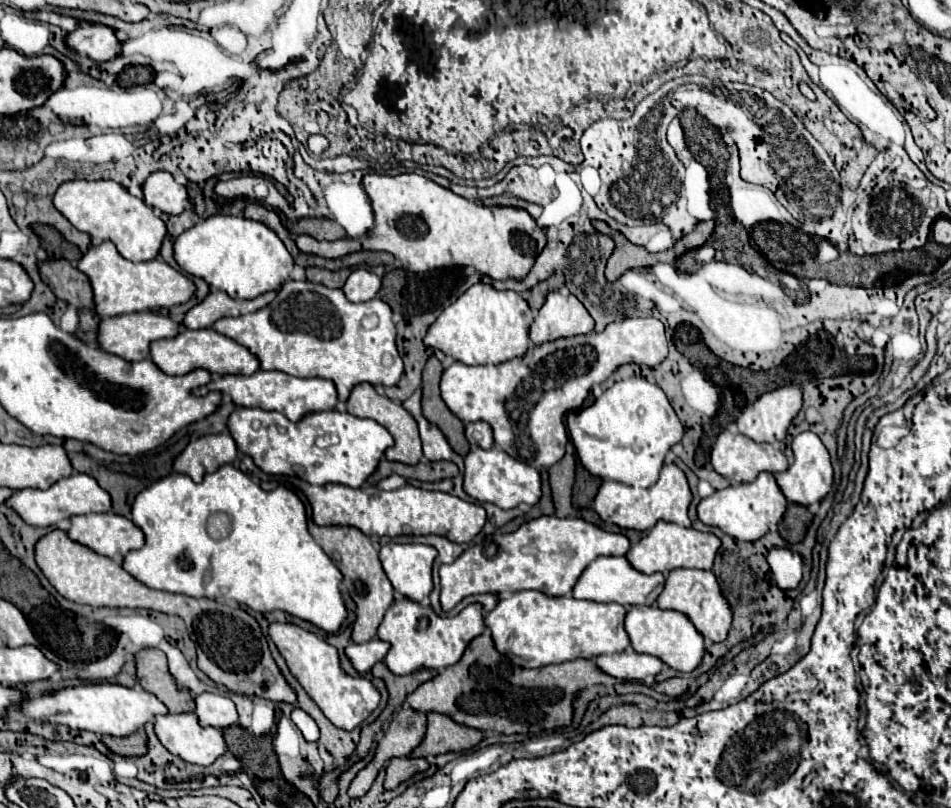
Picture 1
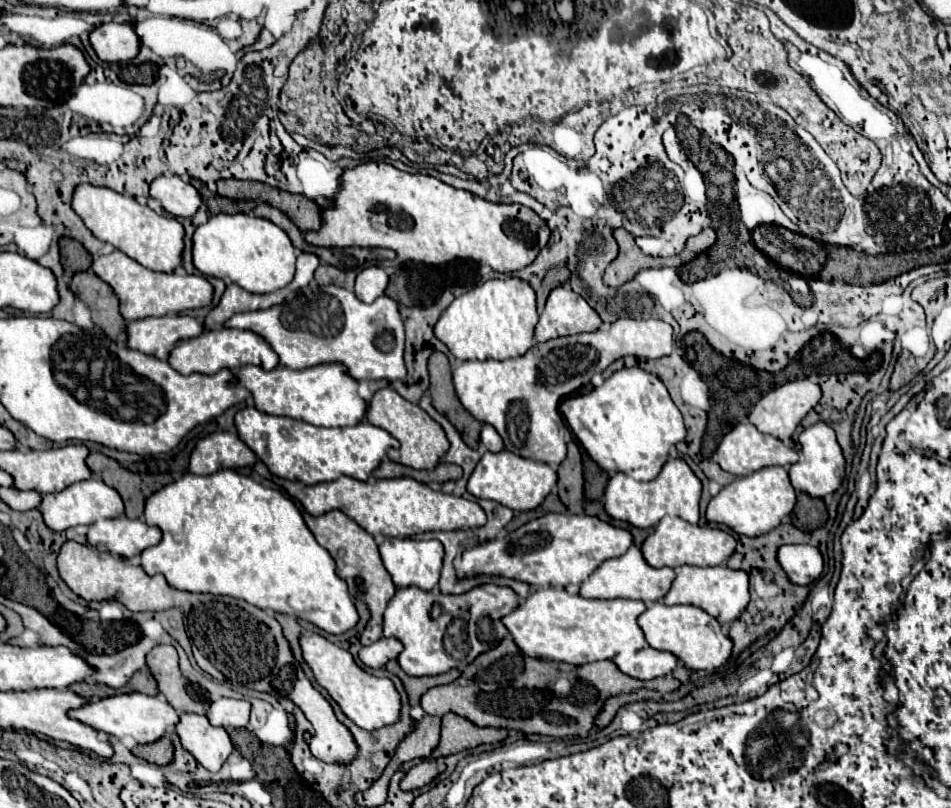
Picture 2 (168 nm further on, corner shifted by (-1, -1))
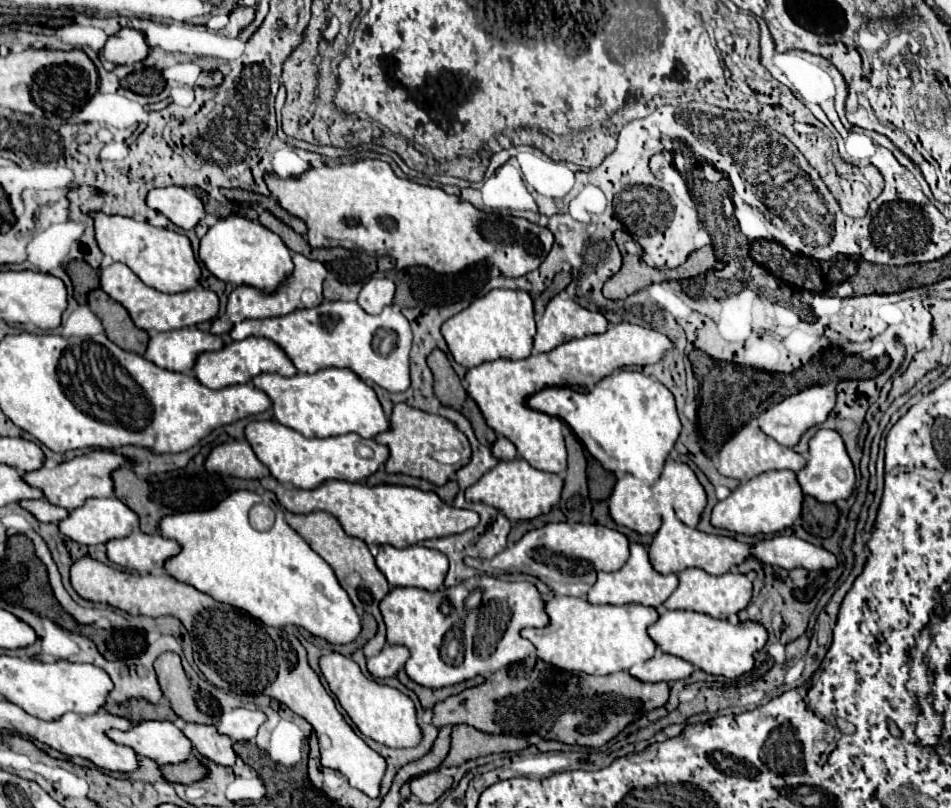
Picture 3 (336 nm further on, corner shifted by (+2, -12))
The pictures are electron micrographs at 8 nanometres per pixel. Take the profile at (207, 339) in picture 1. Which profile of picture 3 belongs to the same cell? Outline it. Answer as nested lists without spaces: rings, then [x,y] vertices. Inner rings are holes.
[[[255,336],[239,340],[239,342],[231,342],[217,352],[199,354],[195,360],[193,372],[195,372],[195,378],[203,386],[213,388],[213,390],[233,386],[233,384],[245,384],[253,376],[263,374],[263,372],[277,372],[281,376],[297,374],[297,370],[293,368],[293,364],[289,364],[289,358],[281,352],[281,348],[277,348],[277,344],[273,344],[271,340],[265,340],[265,338],[255,338]]]

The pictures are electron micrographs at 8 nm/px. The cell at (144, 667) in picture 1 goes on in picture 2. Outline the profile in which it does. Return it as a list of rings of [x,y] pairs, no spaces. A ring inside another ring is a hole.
[[[156,645],[148,653],[148,667],[158,681],[160,693],[178,713],[208,713],[208,705],[196,701],[188,693],[188,681],[180,673],[178,653],[174,645]]]

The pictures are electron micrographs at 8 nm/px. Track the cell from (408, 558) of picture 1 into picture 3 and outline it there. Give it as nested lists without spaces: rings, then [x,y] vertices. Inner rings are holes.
[[[385,544],[379,546],[375,560],[391,588],[413,586],[427,592],[435,592],[443,586],[443,578],[449,566],[445,554],[423,546],[407,546],[397,550]]]

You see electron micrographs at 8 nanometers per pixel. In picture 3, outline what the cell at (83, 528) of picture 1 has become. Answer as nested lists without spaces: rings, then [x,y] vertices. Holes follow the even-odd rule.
[[[133,532],[121,540],[109,540],[105,548],[107,558],[129,572],[149,572],[153,568],[161,568],[169,556],[179,552],[179,544],[175,540],[163,538],[159,532]]]

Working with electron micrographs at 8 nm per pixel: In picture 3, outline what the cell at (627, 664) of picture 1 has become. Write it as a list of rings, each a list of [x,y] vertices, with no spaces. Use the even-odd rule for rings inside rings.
[[[659,650],[653,658],[629,668],[629,674],[641,682],[675,682],[675,680],[687,678],[691,672],[693,672],[693,666],[689,662]]]

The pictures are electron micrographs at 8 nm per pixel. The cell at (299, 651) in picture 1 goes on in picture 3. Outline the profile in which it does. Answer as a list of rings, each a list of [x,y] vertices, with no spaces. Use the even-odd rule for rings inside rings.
[[[337,652],[323,654],[319,658],[319,668],[327,686],[337,696],[339,704],[363,736],[369,736],[389,748],[411,748],[413,744],[419,744],[421,730],[415,720],[415,706],[411,698],[407,698],[395,688],[377,684],[373,678],[363,676],[359,666],[351,658],[341,656]]]

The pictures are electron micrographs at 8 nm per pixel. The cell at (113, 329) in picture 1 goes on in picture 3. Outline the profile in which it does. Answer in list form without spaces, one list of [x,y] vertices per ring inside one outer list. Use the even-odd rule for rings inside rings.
[[[189,326],[151,336],[145,350],[145,358],[157,364],[159,368],[191,374],[195,358],[201,352],[221,350],[221,348],[223,348],[221,336],[201,332],[199,328]]]

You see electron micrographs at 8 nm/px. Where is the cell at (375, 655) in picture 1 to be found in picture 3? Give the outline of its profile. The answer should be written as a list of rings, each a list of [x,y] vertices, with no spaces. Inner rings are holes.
[[[385,646],[377,656],[367,658],[367,670],[375,678],[395,676],[395,672],[407,662],[409,650],[405,646]]]

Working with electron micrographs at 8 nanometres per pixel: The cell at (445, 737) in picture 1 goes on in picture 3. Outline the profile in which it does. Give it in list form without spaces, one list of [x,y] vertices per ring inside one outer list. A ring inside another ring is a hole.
[[[467,724],[453,726],[451,730],[451,748],[441,766],[459,766],[467,760],[497,754],[497,752],[515,752],[527,746],[525,738],[517,736],[489,736],[477,732]]]

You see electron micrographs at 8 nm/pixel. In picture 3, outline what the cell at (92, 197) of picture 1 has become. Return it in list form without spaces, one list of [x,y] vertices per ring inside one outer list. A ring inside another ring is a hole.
[[[89,212],[95,222],[95,240],[103,254],[111,256],[113,262],[121,262],[129,266],[147,286],[159,292],[185,292],[199,284],[199,266],[195,262],[191,242],[185,234],[155,228],[147,222],[137,222],[119,214],[103,214]]]

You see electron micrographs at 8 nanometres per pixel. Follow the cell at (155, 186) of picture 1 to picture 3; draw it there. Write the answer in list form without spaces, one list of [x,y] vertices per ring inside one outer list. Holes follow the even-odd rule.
[[[181,186],[155,188],[147,194],[147,206],[167,216],[175,226],[191,230],[201,218],[205,218],[205,208],[201,200]]]

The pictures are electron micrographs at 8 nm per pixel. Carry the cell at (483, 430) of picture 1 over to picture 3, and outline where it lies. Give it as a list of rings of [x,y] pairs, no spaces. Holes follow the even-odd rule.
[[[497,436],[495,444],[491,446],[491,452],[497,460],[513,460],[517,456],[517,450],[513,448],[513,444],[503,436]]]

